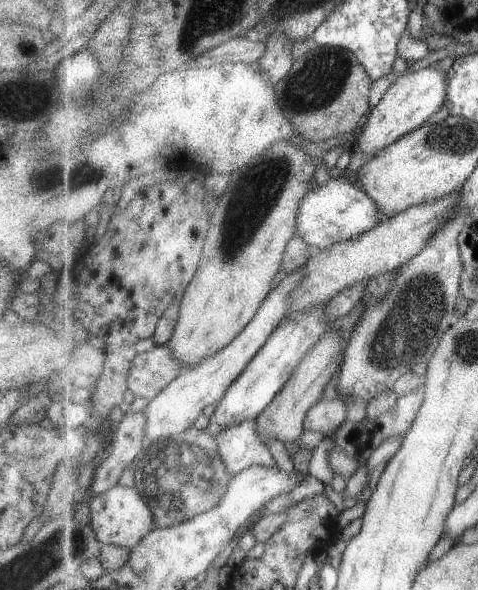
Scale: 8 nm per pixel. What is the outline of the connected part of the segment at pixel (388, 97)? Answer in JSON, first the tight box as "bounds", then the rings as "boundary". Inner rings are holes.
{"bounds":[346,65,448,175],"boundary":[[[434,65],[413,73],[405,71],[391,82],[386,88],[382,101],[376,107],[373,107],[368,117],[365,118],[361,126],[362,132],[356,138],[355,146],[351,147],[350,163],[346,168],[348,175],[356,175],[367,161],[370,161],[380,151],[384,151],[385,147],[396,143],[407,133],[422,127],[434,113],[438,113],[446,103],[446,85],[448,85],[448,74],[444,73],[444,71],[438,71]]]}

